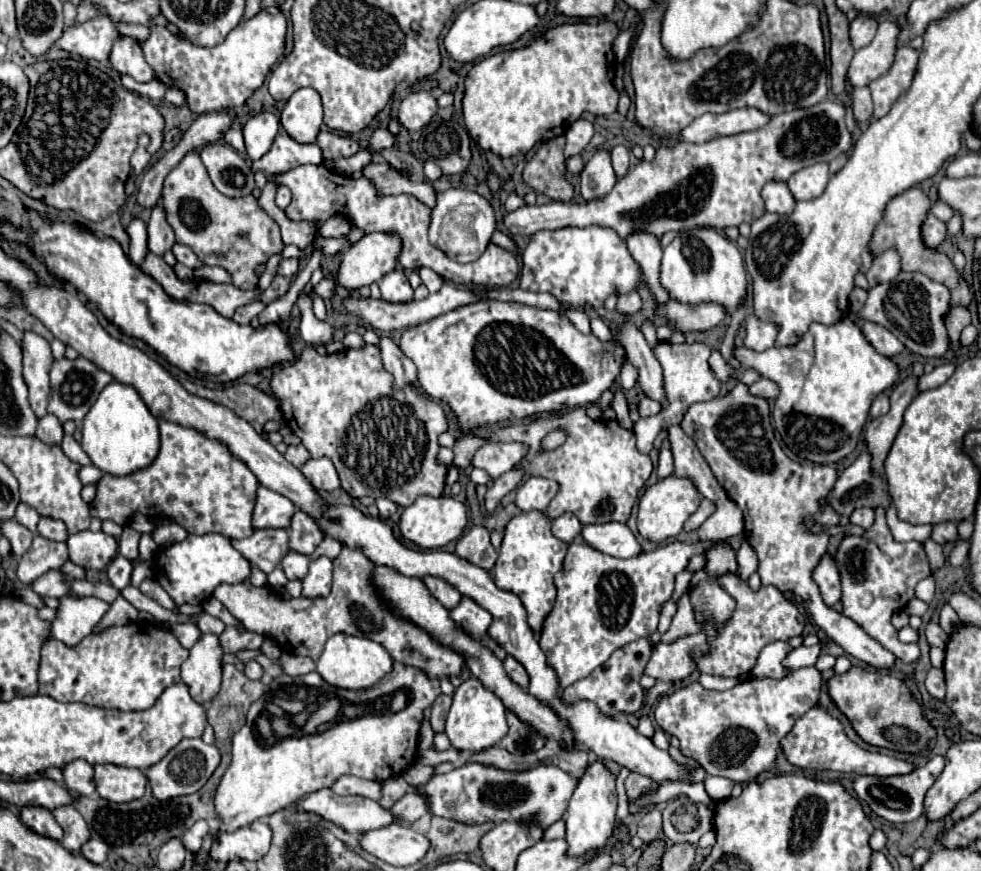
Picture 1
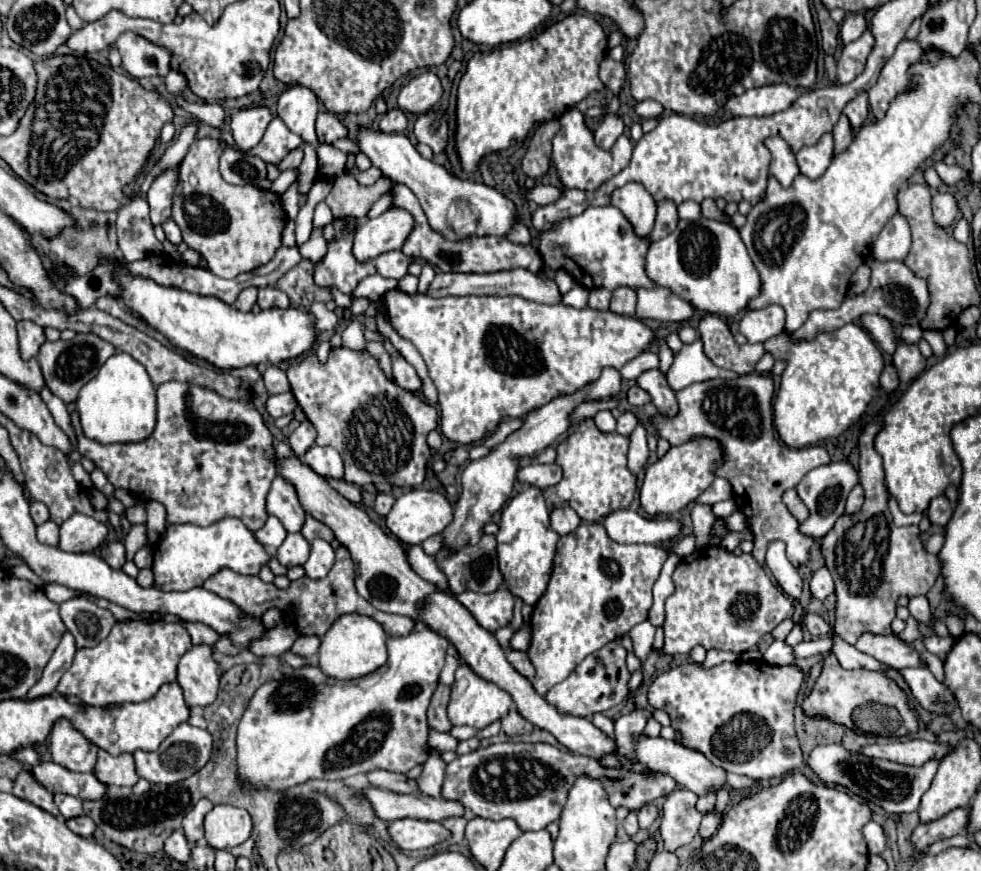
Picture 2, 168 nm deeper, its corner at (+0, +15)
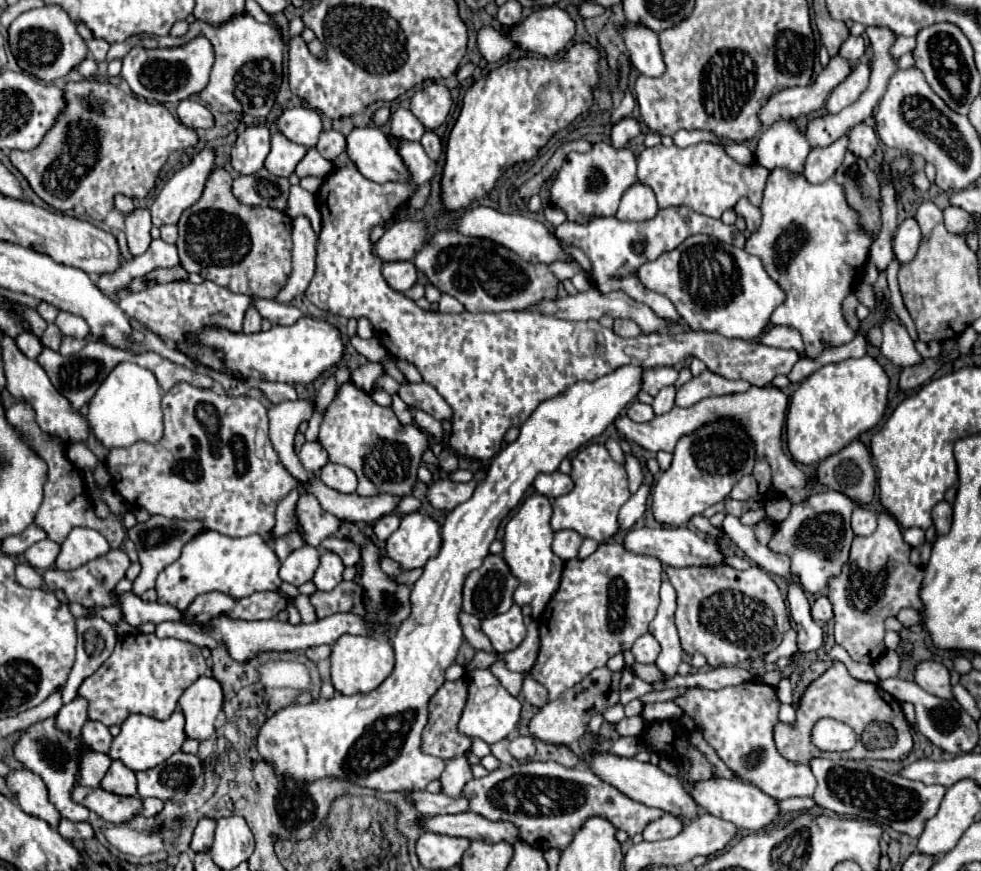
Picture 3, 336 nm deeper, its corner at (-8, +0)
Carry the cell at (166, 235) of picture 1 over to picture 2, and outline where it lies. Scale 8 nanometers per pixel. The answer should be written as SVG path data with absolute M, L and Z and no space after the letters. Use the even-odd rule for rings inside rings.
M167 170L155 178L147 192L147 202L151 206L151 222L155 226L161 226L165 220L171 218L171 198L173 198L173 188L177 184L179 170Z

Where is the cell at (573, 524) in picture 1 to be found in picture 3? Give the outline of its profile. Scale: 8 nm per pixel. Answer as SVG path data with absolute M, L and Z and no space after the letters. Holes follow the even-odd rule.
M557 531L553 539L553 553L559 555L563 561L575 559L579 553L579 547L583 543L583 537L575 531Z

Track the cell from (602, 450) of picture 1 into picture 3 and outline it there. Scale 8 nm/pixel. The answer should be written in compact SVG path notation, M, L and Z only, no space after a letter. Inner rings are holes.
M591 443L573 457L571 479L575 483L573 491L553 501L553 517L551 517L553 531L573 529L581 537L591 537L597 543L605 543L619 531L617 513L631 495L627 487L625 467L611 459L605 445Z

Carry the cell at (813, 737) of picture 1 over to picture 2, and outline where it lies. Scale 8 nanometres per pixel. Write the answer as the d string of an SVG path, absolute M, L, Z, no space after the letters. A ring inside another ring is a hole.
M893 740L889 744L871 744L863 746L859 754L871 758L883 758L907 766L921 766L931 758L941 758L947 752L945 744L927 742L927 740Z

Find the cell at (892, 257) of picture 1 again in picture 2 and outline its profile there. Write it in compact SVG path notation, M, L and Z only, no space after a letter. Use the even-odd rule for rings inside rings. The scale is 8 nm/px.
M895 214L871 246L871 258L877 262L905 260L911 248L911 232L909 224L901 214Z

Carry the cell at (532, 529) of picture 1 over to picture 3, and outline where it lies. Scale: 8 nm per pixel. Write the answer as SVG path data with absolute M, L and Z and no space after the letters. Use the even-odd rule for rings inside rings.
M533 493L523 501L521 509L509 519L503 537L503 545L505 545L503 559L511 567L511 573L519 579L519 587L513 599L517 605L531 605L535 619L541 615L549 599L555 595L563 573L563 561L551 551L551 541L553 541L553 529L549 525L551 513L553 513L551 501L545 495Z

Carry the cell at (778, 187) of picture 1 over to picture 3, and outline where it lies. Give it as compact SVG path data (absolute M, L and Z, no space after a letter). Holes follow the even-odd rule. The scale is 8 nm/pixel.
M779 119L767 131L761 133L755 151L755 161L761 167L787 169L789 173L801 173L811 145L805 133L791 119Z

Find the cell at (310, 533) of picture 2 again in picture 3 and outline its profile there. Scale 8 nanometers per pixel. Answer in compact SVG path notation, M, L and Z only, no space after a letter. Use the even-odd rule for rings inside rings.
M337 535L327 537L321 545L323 545L327 551L337 553L347 567L349 567L349 565L355 567L355 565L361 563L361 553L359 553L359 549L357 549L351 541L347 541L347 539L343 539L343 537L337 537Z

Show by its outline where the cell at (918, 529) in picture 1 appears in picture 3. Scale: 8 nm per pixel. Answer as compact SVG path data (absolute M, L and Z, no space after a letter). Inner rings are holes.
M905 529L903 531L903 539L911 547L919 547L925 541L925 531L923 529Z

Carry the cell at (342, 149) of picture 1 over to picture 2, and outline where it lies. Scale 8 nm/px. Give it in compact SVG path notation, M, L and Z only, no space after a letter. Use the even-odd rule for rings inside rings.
M323 112L317 116L317 138L319 138L319 142L331 144L331 142L345 138L345 136L347 136L347 128L335 114Z

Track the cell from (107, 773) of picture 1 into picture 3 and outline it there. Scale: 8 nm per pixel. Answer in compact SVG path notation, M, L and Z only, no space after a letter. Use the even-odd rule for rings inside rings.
M113 761L107 775L101 781L101 787L105 791L111 791L115 795L125 795L125 797L133 797L137 795L137 779L135 773L125 767L123 761Z

